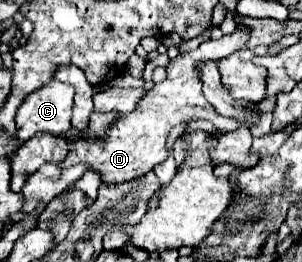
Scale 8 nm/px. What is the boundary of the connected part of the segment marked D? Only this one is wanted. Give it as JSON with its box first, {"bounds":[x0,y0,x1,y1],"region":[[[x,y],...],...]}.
{"bounds":[61,26,251,184],"region":[[[243,26],[241,30],[235,30],[219,40],[205,40],[197,50],[179,54],[177,58],[173,58],[167,66],[167,78],[163,82],[155,84],[131,114],[119,116],[119,120],[107,130],[107,134],[105,134],[107,140],[103,146],[99,146],[97,140],[73,142],[61,168],[69,168],[79,162],[87,162],[89,170],[101,172],[105,184],[121,184],[125,180],[145,176],[147,172],[151,172],[153,166],[167,160],[167,138],[175,126],[187,124],[191,120],[208,120],[224,132],[233,132],[242,126],[243,124],[239,121],[218,114],[215,108],[205,100],[205,96],[201,92],[203,82],[201,82],[199,66],[209,60],[219,62],[221,58],[229,56],[231,52],[243,48],[243,44],[249,40],[249,34],[251,34],[251,26]]]}

